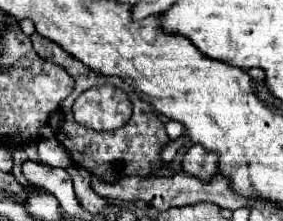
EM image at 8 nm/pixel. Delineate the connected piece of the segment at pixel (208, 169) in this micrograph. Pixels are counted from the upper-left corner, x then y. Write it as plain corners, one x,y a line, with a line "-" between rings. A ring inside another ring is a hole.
199,144
191,146
183,156
183,172
199,180
209,180
217,172
217,154
209,154

